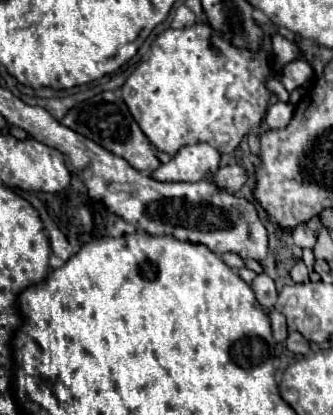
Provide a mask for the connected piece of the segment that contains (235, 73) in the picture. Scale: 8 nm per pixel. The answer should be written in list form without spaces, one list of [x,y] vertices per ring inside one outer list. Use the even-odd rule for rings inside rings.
[[[196,23],[192,27],[166,29],[156,37],[150,47],[150,57],[142,61],[122,85],[122,99],[142,133],[158,151],[174,155],[180,147],[202,141],[210,143],[218,153],[232,153],[244,135],[260,133],[260,121],[272,97],[272,93],[266,91],[270,71],[272,67],[266,51],[258,51],[258,55],[238,51],[236,47],[230,47],[230,43],[226,43],[226,39],[222,39],[208,23]]]

